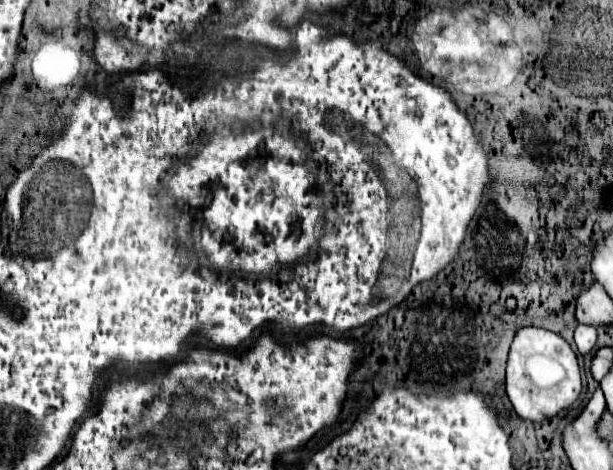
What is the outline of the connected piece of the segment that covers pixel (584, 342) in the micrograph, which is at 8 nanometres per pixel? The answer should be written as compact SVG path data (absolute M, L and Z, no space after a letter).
M579 323L575 329L575 345L577 345L579 353L581 355L591 353L595 349L595 343L597 343L597 329Z

